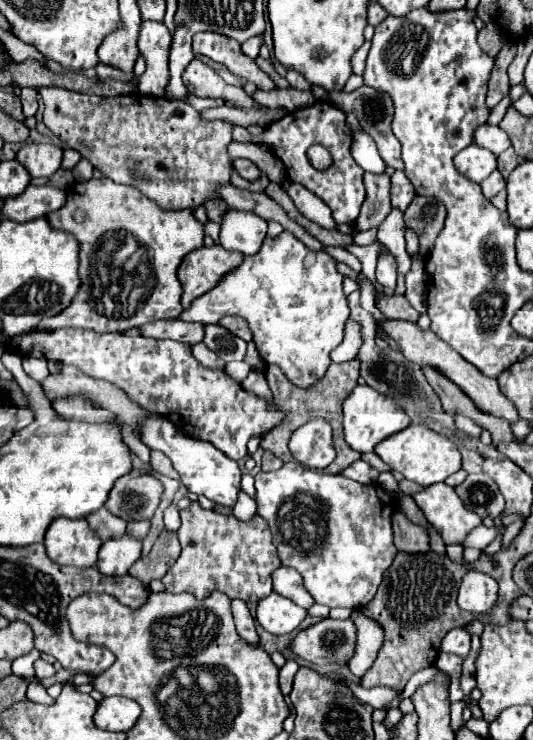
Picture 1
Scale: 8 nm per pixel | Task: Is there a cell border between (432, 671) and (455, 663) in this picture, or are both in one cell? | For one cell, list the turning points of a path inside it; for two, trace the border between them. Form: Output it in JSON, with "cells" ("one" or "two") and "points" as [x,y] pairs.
{"cells":"two","points":[[435,664],[440,670],[451,675],[451,677],[454,678],[454,680]]}

